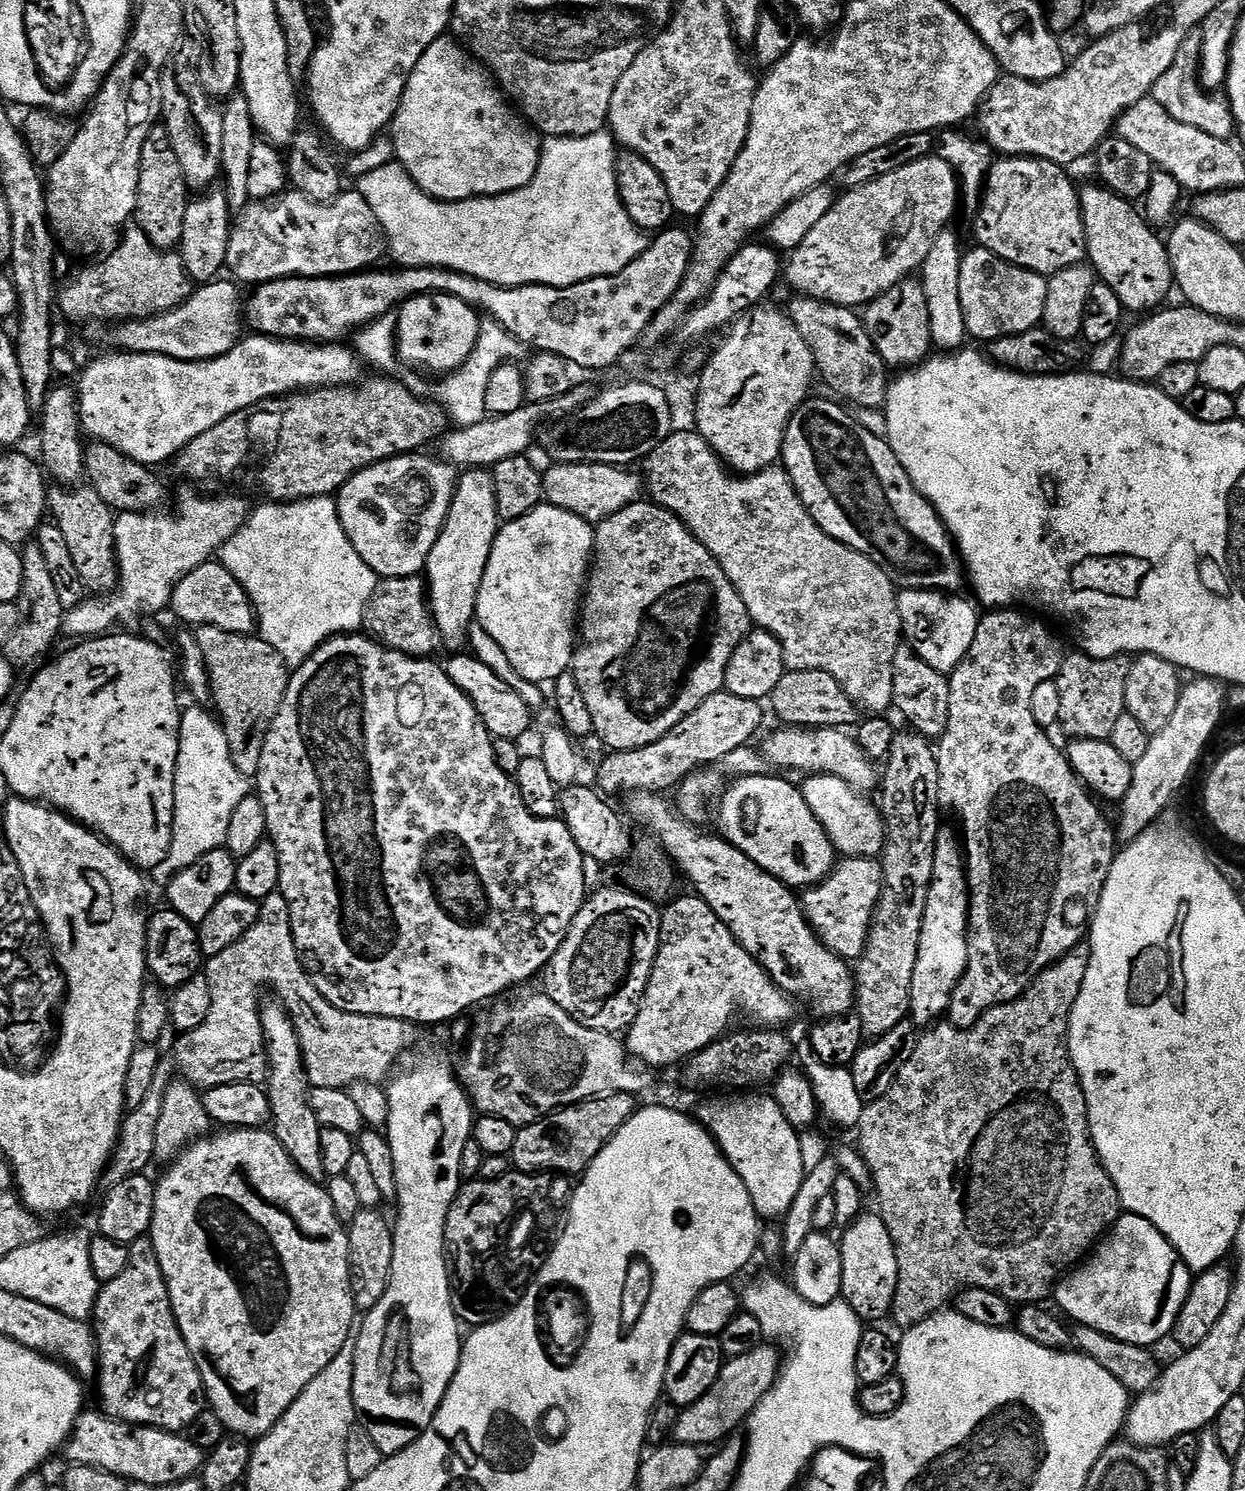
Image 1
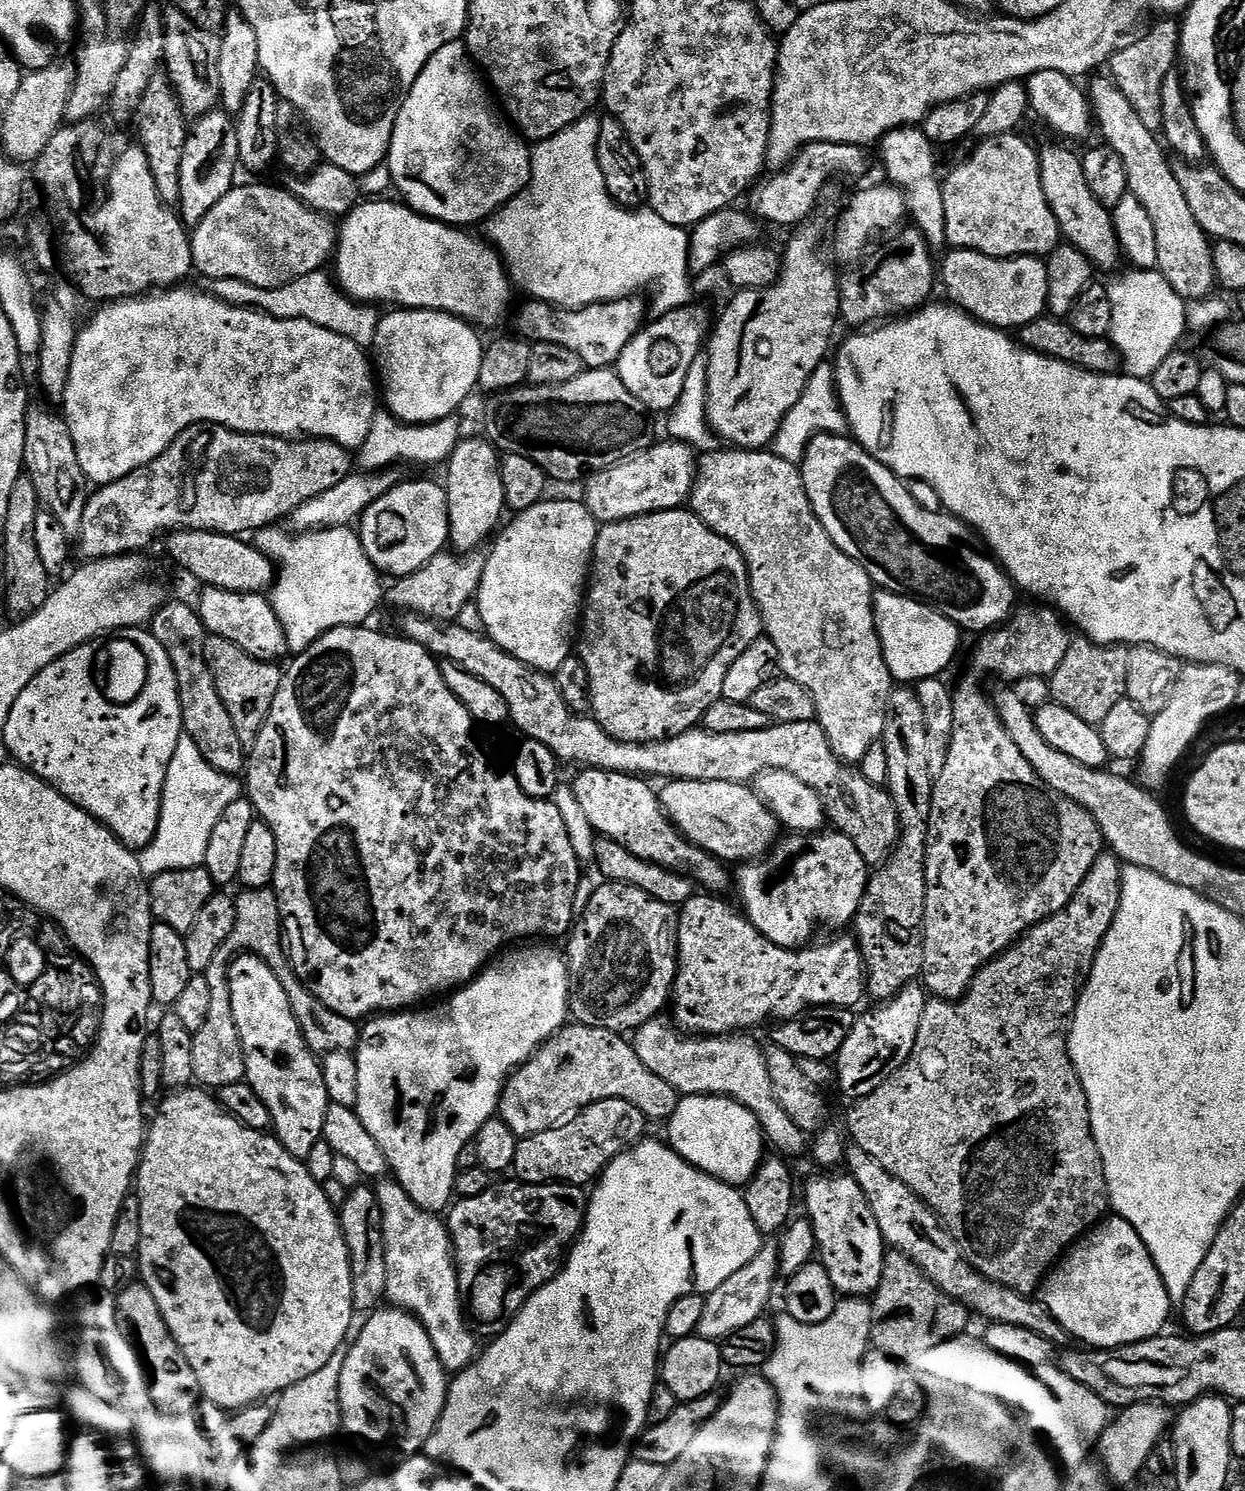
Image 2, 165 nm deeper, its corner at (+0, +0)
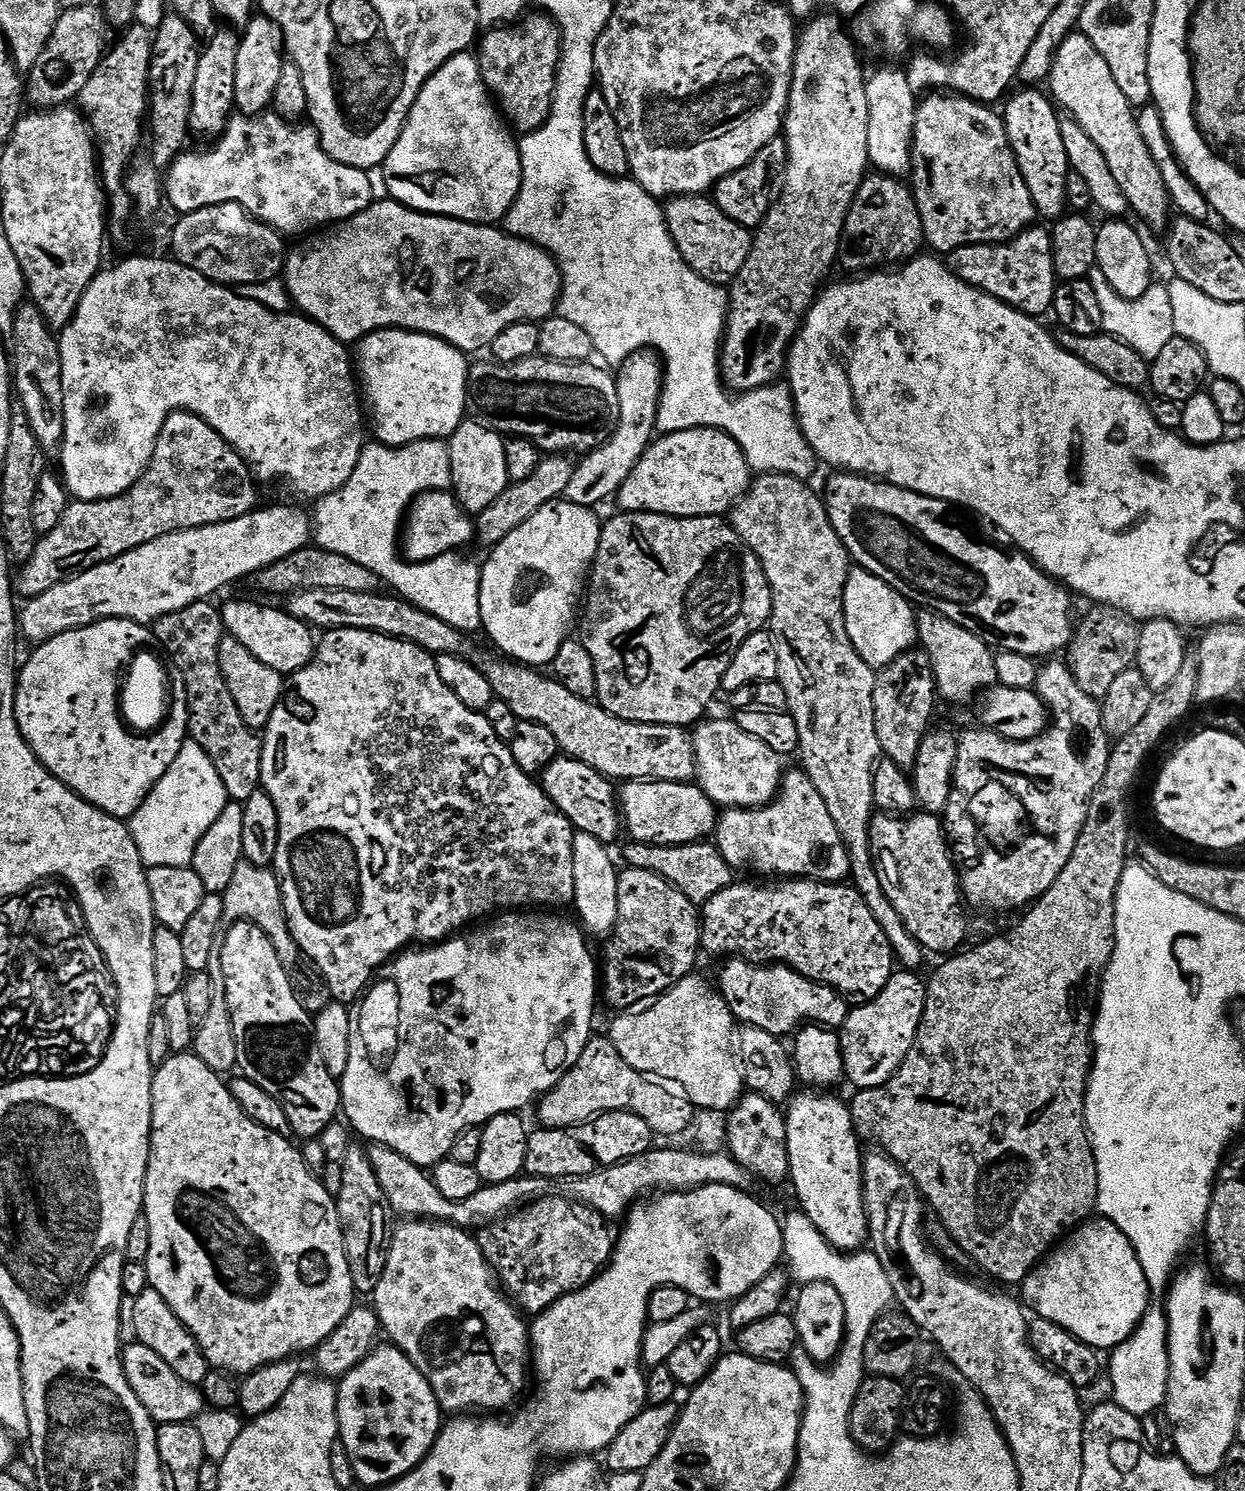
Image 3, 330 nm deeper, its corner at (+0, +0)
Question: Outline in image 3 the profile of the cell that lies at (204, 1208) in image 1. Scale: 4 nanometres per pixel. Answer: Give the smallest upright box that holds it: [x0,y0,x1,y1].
[144,1054,358,1374]

